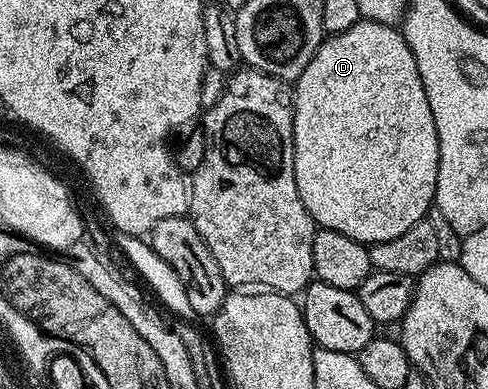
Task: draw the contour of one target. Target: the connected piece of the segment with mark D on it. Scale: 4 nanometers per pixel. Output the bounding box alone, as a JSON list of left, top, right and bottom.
[292,19,439,247]

